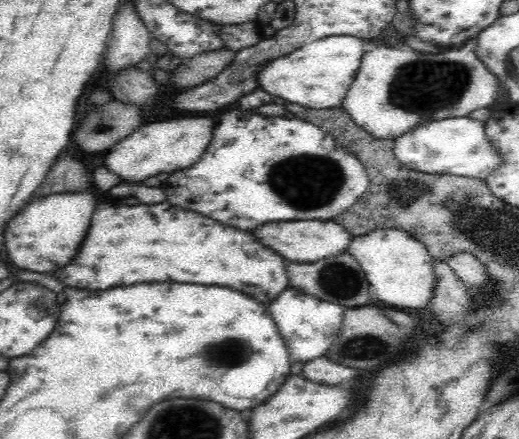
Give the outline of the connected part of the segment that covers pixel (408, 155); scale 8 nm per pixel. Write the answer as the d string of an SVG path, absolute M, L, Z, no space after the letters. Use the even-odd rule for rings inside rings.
M469 116L427 121L415 129L409 129L394 140L394 154L409 169L421 173L450 174L482 180L501 165L501 156L491 146L483 122Z

